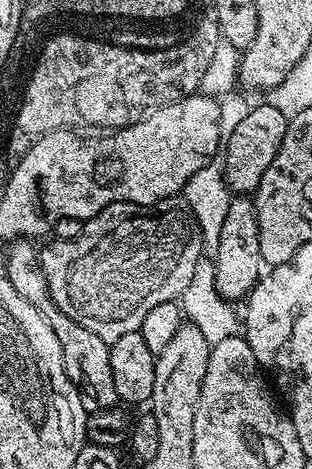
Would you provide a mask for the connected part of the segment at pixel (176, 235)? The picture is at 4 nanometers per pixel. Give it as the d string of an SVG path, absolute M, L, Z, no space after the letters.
M179 199L157 201L154 205L135 205L131 201L112 201L94 217L88 217L83 221L83 230L81 235L77 235L75 241L52 240L50 244L39 249L39 270L45 275L45 283L49 283L49 295L53 299L53 303L57 303L59 310L65 315L69 315L69 319L73 319L73 323L81 323L81 327L93 331L93 335L101 335L101 339L108 343L121 339L121 335L140 332L145 315L148 315L153 307L157 307L157 303L179 301L189 285L200 257L205 253L203 235L196 226L195 217L191 213L190 207Z

